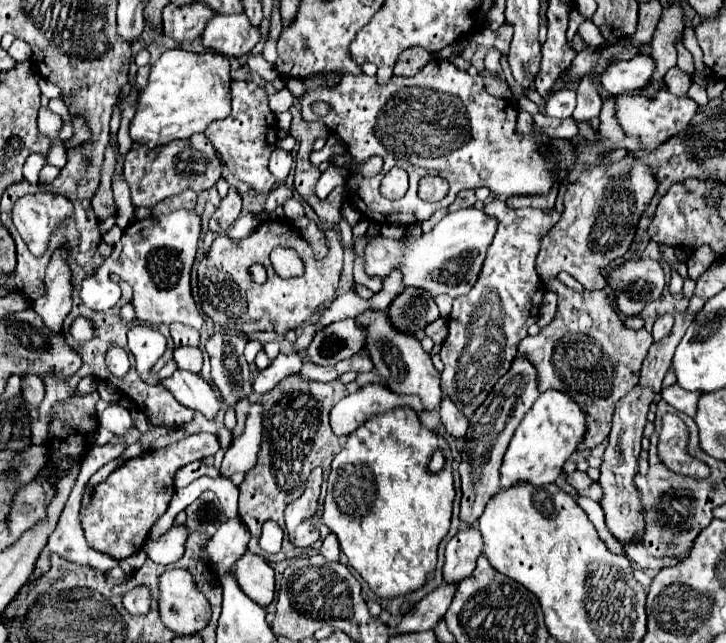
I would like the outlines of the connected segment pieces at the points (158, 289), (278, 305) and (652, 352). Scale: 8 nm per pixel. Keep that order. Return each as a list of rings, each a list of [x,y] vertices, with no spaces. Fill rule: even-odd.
[[[175,210],[157,218],[135,220],[113,246],[105,266],[133,288],[135,320],[143,324],[167,324],[181,322],[199,330],[203,326],[203,314],[195,306],[189,286],[191,264],[197,252],[197,238],[201,232],[201,218],[193,210]]]
[[[265,220],[257,226],[255,234],[241,240],[239,246],[227,238],[227,234],[217,236],[211,244],[207,256],[197,264],[197,286],[203,314],[213,320],[215,326],[223,330],[241,332],[241,336],[249,336],[253,332],[275,332],[285,336],[289,330],[301,328],[307,320],[311,320],[319,308],[323,308],[331,298],[337,296],[337,282],[343,268],[344,250],[341,240],[333,230],[327,230],[329,254],[321,260],[313,258],[311,246],[293,232],[287,220]],[[275,248],[295,248],[299,256],[305,256],[305,274],[297,278],[281,278],[269,260],[269,254]],[[253,264],[263,264],[269,270],[269,278],[265,284],[255,284],[249,268]]]
[[[675,314],[675,326],[671,330],[671,334],[659,342],[655,342],[649,348],[647,358],[643,360],[643,368],[641,368],[641,384],[647,384],[647,388],[653,390],[653,394],[661,392],[661,384],[663,378],[669,370],[671,358],[675,354],[675,348],[679,344],[679,340],[683,338],[689,322],[693,320],[693,316],[685,316],[685,314]]]

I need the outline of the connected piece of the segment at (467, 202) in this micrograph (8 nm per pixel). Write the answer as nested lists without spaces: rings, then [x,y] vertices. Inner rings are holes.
[[[463,190],[463,192],[459,192],[459,196],[455,198],[455,202],[447,208],[449,212],[453,212],[453,210],[461,210],[461,208],[471,208],[473,204],[475,204],[475,192],[473,190]]]

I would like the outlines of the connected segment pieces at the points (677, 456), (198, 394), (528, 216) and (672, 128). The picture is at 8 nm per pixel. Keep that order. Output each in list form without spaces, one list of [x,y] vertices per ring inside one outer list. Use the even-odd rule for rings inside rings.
[[[665,414],[663,430],[659,436],[659,458],[663,460],[665,466],[669,466],[679,474],[707,478],[709,466],[687,452],[687,440],[689,430],[685,422],[677,414]]]
[[[177,370],[173,376],[161,380],[159,384],[167,388],[183,406],[205,414],[209,420],[215,418],[219,410],[217,396],[199,374],[193,374],[189,370]]]
[[[497,200],[487,204],[485,212],[499,220],[499,228],[487,250],[479,280],[469,294],[457,296],[453,302],[447,320],[449,336],[439,352],[445,362],[441,374],[443,394],[449,396],[467,418],[475,414],[475,408],[483,404],[495,382],[509,370],[517,356],[519,342],[527,336],[527,328],[537,322],[545,284],[535,272],[535,258],[539,252],[539,240],[559,220],[555,210],[511,210],[505,204],[497,204]]]
[[[663,84],[663,88],[659,88],[659,92],[655,92],[655,96],[643,96],[643,90],[633,90],[633,92],[623,92],[619,96],[615,96],[615,118],[619,122],[619,126],[623,128],[623,132],[633,138],[637,144],[641,144],[643,148],[651,150],[659,144],[663,144],[665,140],[673,138],[675,134],[679,134],[681,130],[685,130],[691,122],[691,118],[697,114],[699,104],[689,98],[689,96],[675,96],[669,92],[669,88]]]

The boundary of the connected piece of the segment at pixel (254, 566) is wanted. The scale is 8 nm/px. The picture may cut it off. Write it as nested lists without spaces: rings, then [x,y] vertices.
[[[245,552],[243,558],[235,564],[233,576],[237,578],[237,584],[243,590],[243,594],[259,606],[267,606],[273,600],[275,578],[273,568],[265,558]]]

